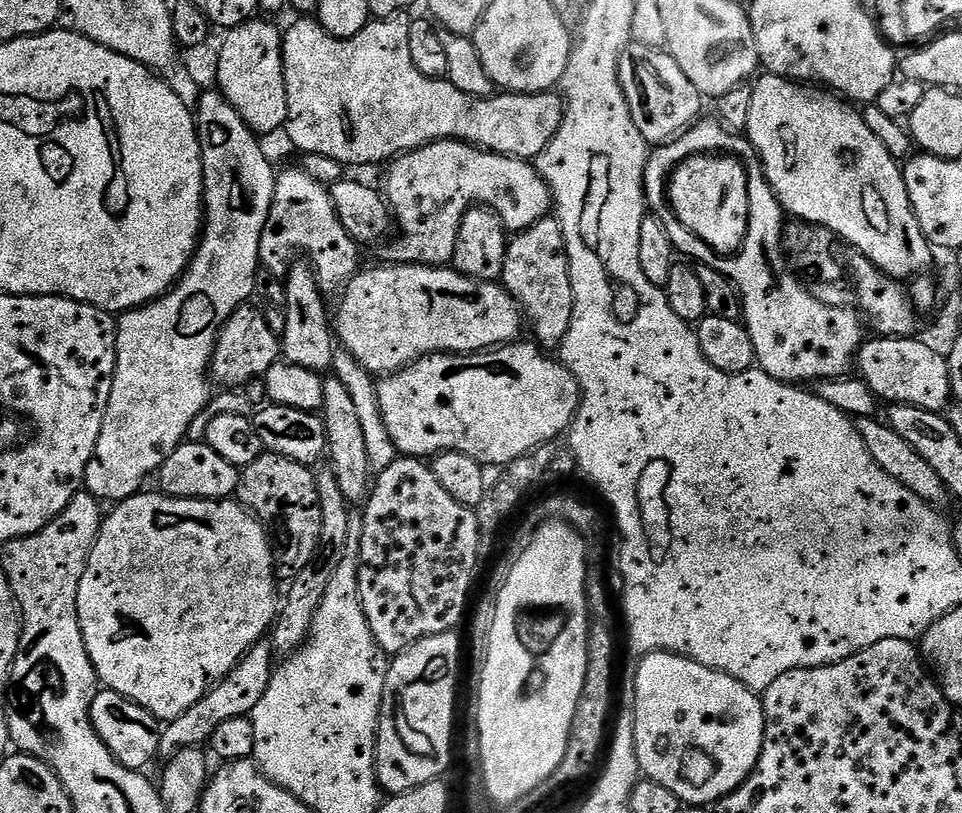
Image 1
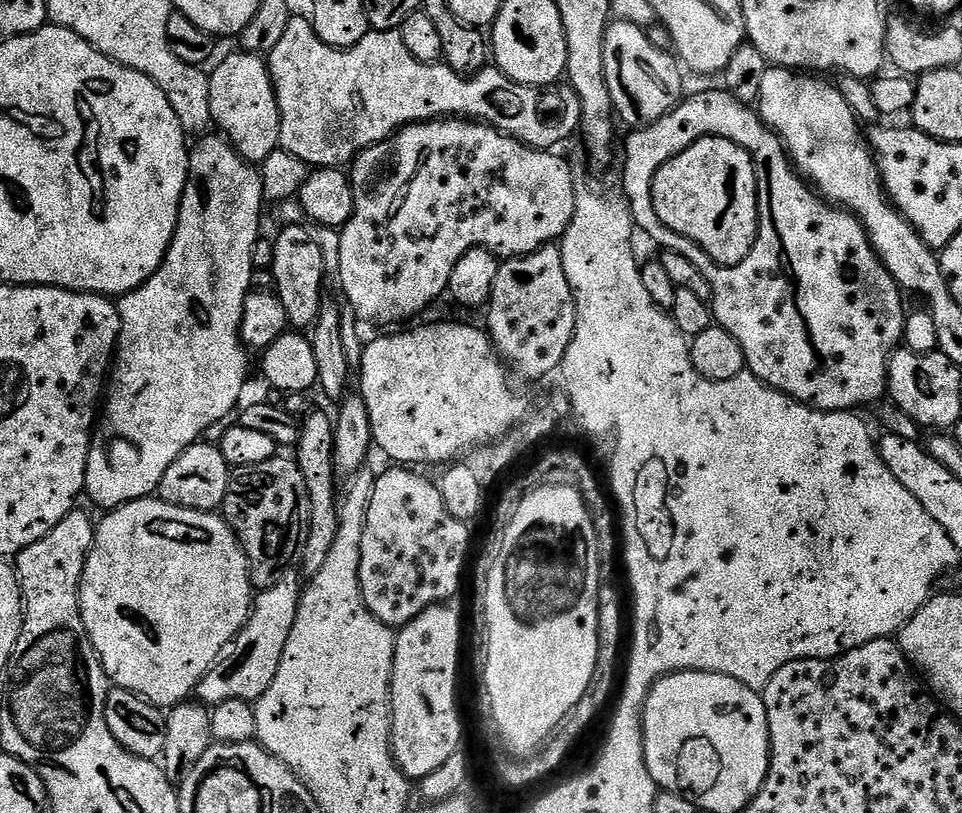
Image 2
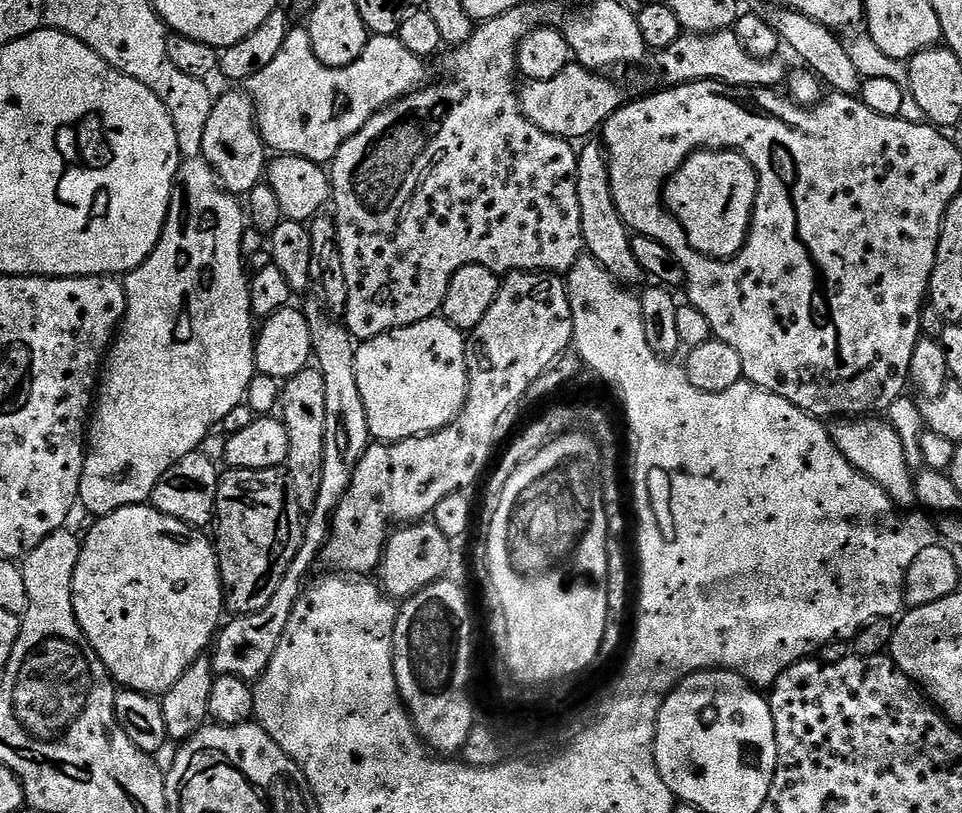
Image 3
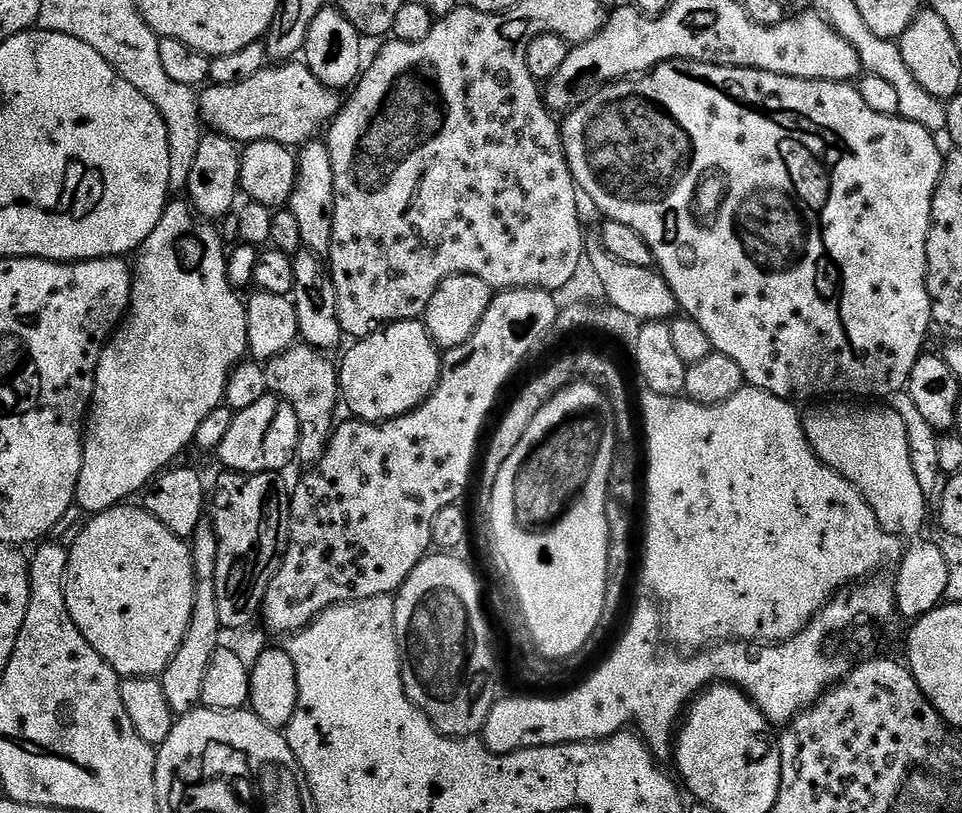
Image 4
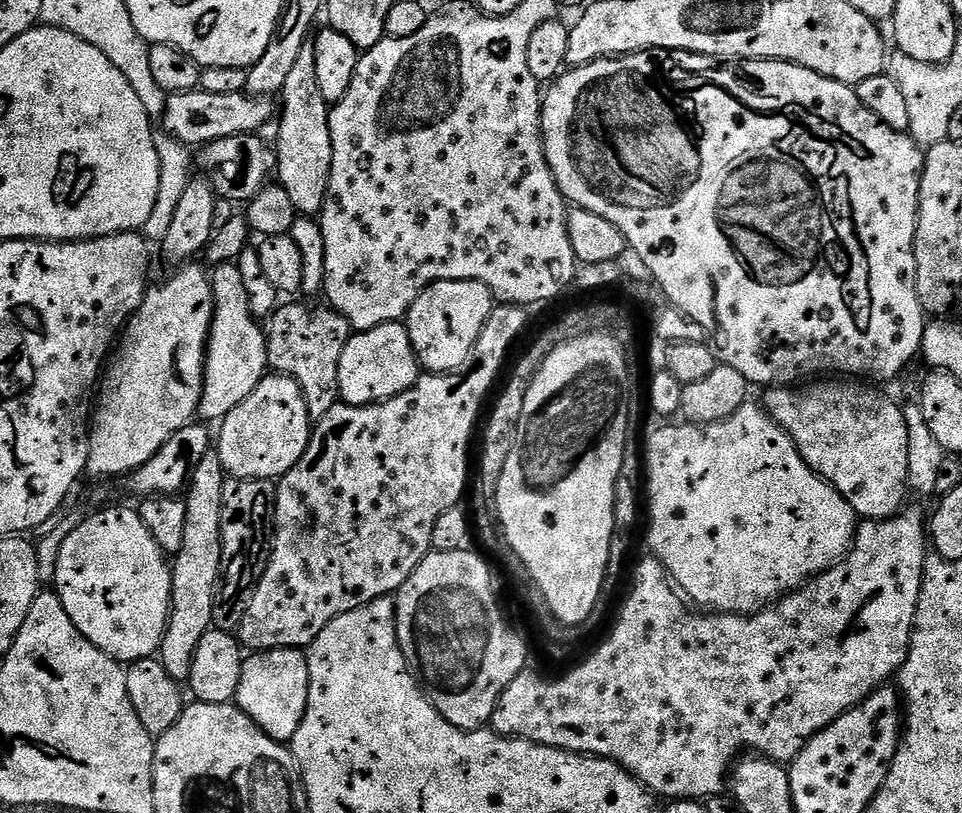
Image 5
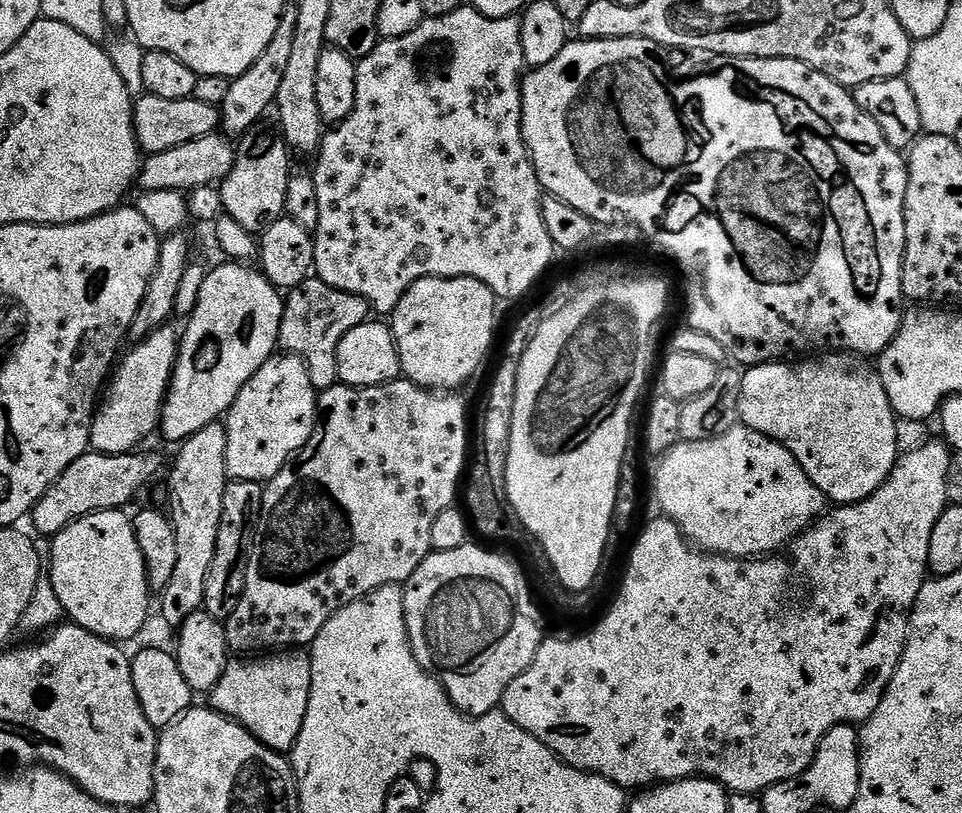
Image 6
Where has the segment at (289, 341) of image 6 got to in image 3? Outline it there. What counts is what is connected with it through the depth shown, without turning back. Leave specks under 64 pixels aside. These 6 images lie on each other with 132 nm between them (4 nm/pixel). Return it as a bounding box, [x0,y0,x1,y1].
[282,366,326,514]

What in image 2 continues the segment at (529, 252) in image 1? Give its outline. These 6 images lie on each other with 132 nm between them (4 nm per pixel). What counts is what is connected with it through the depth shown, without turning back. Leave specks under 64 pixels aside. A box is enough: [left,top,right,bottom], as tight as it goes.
[486,246,576,380]

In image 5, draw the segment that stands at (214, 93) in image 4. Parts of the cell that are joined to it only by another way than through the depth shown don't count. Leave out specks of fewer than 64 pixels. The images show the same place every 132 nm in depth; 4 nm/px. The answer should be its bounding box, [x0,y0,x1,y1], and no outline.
[162,92,274,146]

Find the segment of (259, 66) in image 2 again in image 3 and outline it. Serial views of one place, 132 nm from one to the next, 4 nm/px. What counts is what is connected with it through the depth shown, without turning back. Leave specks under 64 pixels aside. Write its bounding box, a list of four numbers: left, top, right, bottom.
[200,91,270,198]

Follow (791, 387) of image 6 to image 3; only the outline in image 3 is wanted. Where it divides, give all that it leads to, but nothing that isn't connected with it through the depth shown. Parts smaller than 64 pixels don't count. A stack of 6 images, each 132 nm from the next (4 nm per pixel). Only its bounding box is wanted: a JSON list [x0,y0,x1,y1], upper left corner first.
[830,418,916,505]

